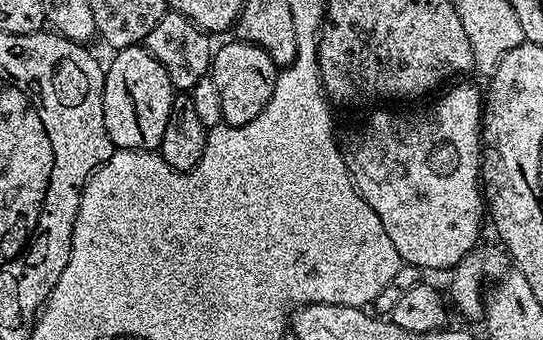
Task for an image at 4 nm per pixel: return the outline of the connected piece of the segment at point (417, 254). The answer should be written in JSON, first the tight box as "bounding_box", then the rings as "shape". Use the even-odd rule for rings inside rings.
{"bounding_box":[345,80,485,272],"shape":[[[467,80],[460,82],[463,82],[460,86],[448,85],[438,95],[440,98],[436,102],[429,103],[428,106],[419,106],[416,110],[403,110],[400,114],[395,110],[377,111],[368,120],[363,135],[355,142],[355,147],[351,151],[348,149],[345,154],[347,170],[359,189],[359,195],[366,200],[369,208],[373,208],[373,212],[377,212],[377,220],[381,220],[381,225],[384,226],[389,240],[393,240],[393,248],[397,248],[400,259],[411,266],[418,266],[423,272],[427,270],[450,271],[466,254],[476,249],[475,241],[479,238],[479,229],[482,228],[483,222],[485,226],[485,199],[481,193],[481,90],[479,94],[478,88],[470,86]]]}

